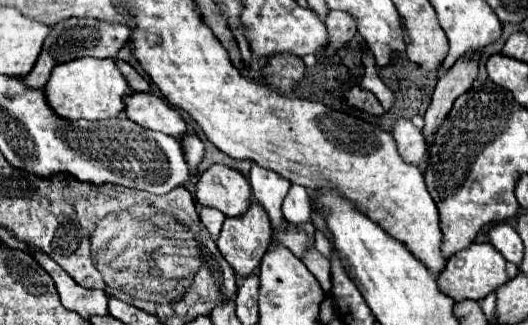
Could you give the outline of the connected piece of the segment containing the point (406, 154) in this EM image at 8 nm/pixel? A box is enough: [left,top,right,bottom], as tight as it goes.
[392,117,428,165]

